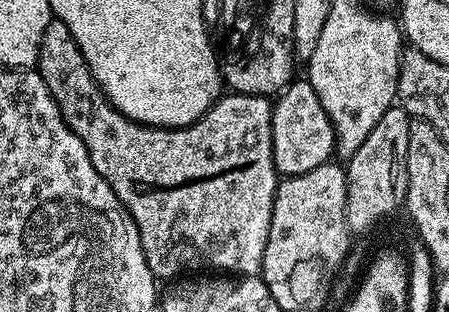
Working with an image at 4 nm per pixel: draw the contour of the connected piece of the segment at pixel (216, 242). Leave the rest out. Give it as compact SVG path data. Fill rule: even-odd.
M55 19L46 27L46 35L42 35L38 71L54 99L54 103L58 103L58 111L62 111L62 119L70 127L70 131L74 131L74 135L78 135L78 139L82 139L86 151L90 155L90 163L94 167L94 171L98 171L98 175L102 175L102 179L106 179L106 183L110 183L114 195L118 195L124 209L134 219L134 223L138 227L142 251L146 255L146 263L150 267L153 277L176 279L181 275L191 274L193 271L223 271L228 275L259 274L262 267L262 255L266 251L266 239L270 235L270 215L274 207L274 195L278 184L274 151L272 150L273 102L269 98L229 92L227 95L221 96L220 100L215 101L194 124L186 125L182 129L160 129L156 125L140 125L136 121L129 121L110 104L107 95L98 87L78 43L74 43L74 35L70 35L70 27L66 27L66 23Z

